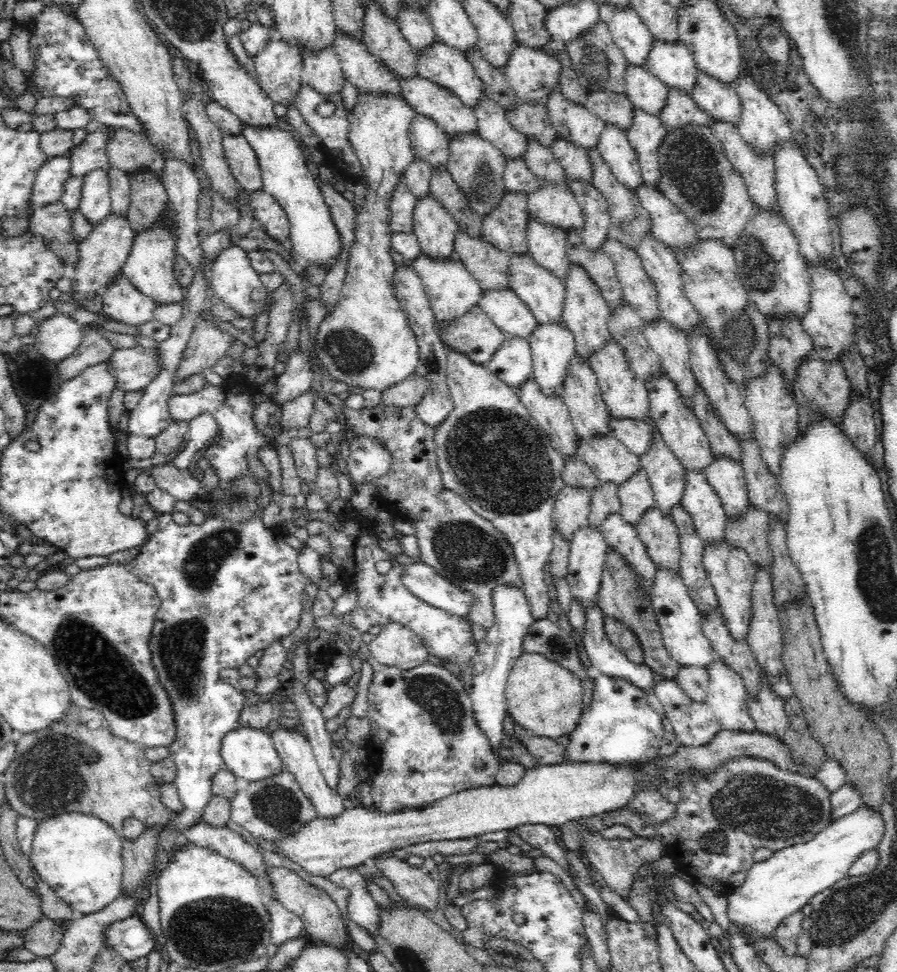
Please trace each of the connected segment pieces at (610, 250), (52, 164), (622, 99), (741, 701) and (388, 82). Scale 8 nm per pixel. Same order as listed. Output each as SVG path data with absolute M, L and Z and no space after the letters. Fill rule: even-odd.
M608 236L601 250L615 264L624 300L634 307L645 323L658 320L663 313L658 306L658 291L652 279L648 277L636 251Z
M68 155L49 159L38 170L29 201L29 212L60 201L65 183L71 178L71 161Z
M596 90L588 92L586 104L592 114L598 115L604 123L612 123L623 129L624 133L632 125L634 107L626 94L616 94L611 90Z
M715 657L707 672L710 682L705 703L721 728L754 732L756 723L746 704L747 691L742 678L718 657Z
M336 28L335 53L341 62L345 80L354 84L359 94L365 92L386 92L400 96L402 89L397 78L375 56L372 56L362 40L356 40Z

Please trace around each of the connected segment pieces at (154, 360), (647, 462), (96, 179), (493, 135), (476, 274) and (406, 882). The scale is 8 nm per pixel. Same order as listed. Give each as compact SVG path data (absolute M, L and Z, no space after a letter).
M140 344L116 349L107 361L109 371L114 374L116 388L126 393L148 386L161 367L159 350L144 348Z
M651 417L644 418L644 421L652 427L652 444L650 444L648 452L644 452L640 456L641 466L652 485L654 506L659 508L664 516L668 516L676 504L681 504L684 486L686 486L686 470L682 468L677 456L674 456L674 453L668 448Z
M108 168L95 169L83 176L83 188L79 212L88 224L98 226L111 214L110 177Z
M484 94L472 112L476 115L478 132L482 138L498 148L506 159L523 159L528 148L527 138L514 130L503 108Z
M461 230L454 238L454 250L483 292L509 288L510 254L498 250L482 236L468 236Z
M386 852L375 855L369 862L392 881L404 900L424 910L436 908L439 884L430 877L430 872L436 871L432 856L428 856L420 868Z

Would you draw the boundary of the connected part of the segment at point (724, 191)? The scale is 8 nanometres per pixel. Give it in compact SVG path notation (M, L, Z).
M702 125L667 130L658 147L658 159L661 169L658 190L692 220L697 238L720 240L733 249L740 232L752 222L754 202L713 130Z

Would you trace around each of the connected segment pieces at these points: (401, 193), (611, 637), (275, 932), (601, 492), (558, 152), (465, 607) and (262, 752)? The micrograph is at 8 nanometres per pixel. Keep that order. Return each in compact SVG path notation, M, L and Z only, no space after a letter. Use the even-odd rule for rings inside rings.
M403 178L395 187L391 195L390 206L390 229L392 232L413 232L412 219L414 208L418 200L410 193Z
M606 617L604 631L606 631L606 637L608 637L608 641L610 641L612 646L622 652L634 664L642 664L644 662L643 659L646 658L644 657L644 651L642 651L640 643L638 643L638 637L634 636L629 627L618 623L618 620Z
M263 898L270 913L271 943L279 947L296 936L304 934L302 919L290 912L277 898Z
M600 482L590 490L590 506L588 522L592 528L599 528L610 512L619 512L621 502L618 496L618 484L613 482Z
M557 136L557 140L550 147L555 161L564 168L567 178L592 182L593 165L589 158L589 152L584 148L574 146L574 143Z
M420 561L402 567L401 581L422 602L453 616L466 617L474 604L469 592Z
M238 726L226 733L222 740L221 756L226 769L248 782L276 776L284 768L271 735L250 726Z

